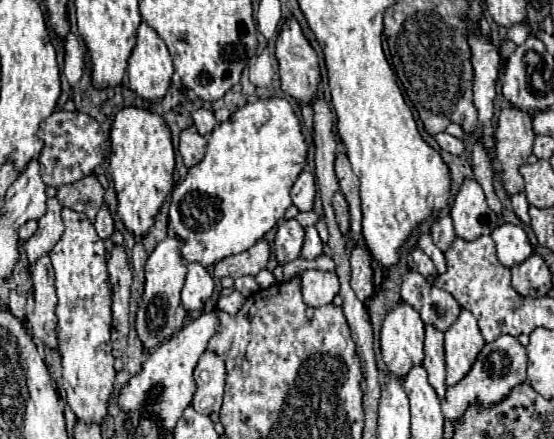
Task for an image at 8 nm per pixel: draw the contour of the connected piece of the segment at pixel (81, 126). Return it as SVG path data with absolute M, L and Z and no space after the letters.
M55 111L41 123L37 135L45 143L43 151L39 155L41 179L45 185L51 185L55 189L91 175L95 171L95 167L99 167L105 159L105 151L107 151L105 135L103 135L99 123L93 117L89 117L87 113Z

